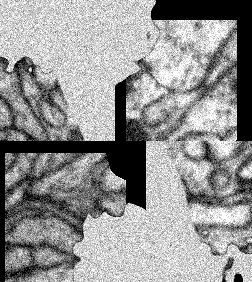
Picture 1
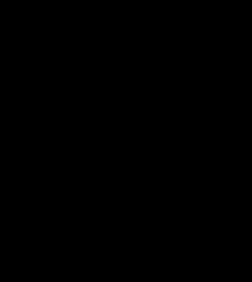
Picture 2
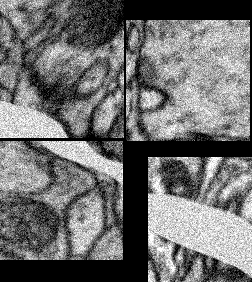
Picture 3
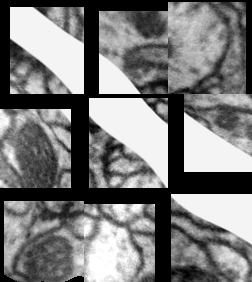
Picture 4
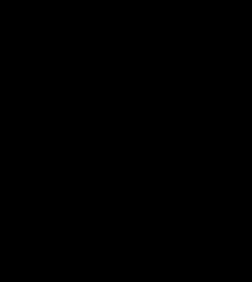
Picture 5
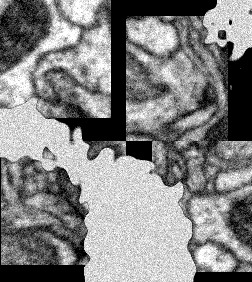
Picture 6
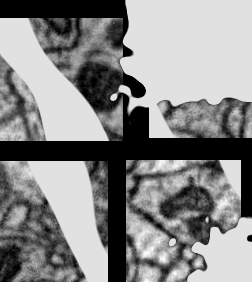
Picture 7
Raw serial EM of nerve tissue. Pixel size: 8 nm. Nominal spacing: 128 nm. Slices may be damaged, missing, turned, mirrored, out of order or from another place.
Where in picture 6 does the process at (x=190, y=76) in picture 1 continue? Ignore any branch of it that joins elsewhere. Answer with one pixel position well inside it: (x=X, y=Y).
(x=3, y=23)

